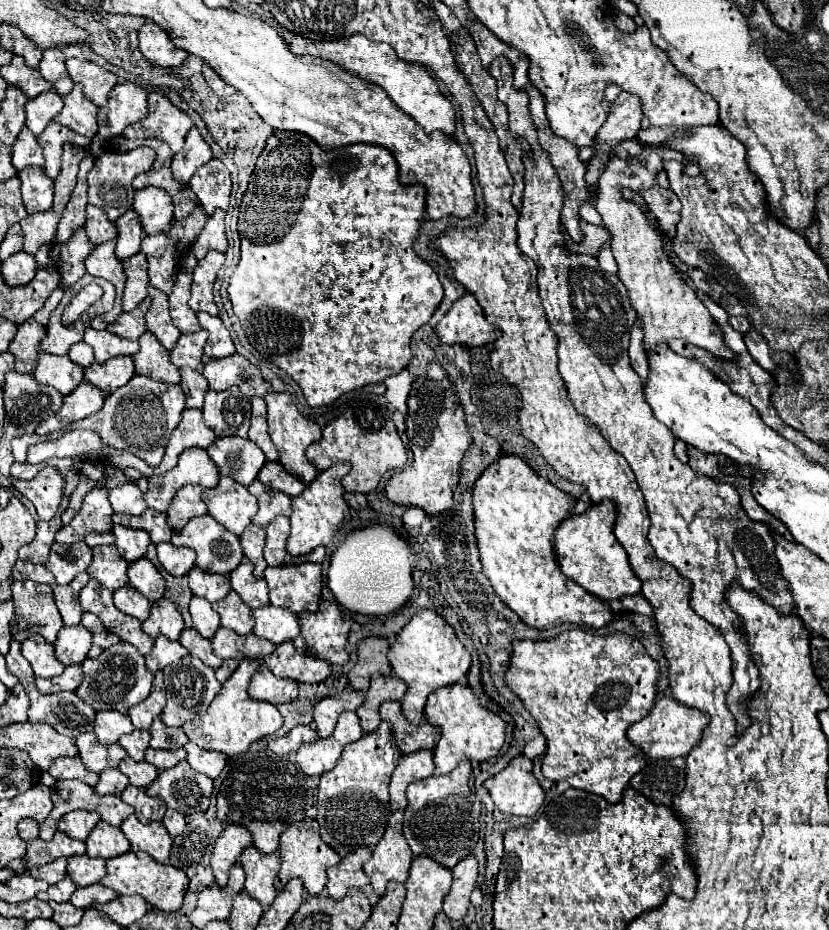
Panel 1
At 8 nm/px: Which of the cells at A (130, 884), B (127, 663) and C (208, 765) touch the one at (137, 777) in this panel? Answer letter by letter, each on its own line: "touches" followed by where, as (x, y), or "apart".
A: apart
B: apart
C: apart

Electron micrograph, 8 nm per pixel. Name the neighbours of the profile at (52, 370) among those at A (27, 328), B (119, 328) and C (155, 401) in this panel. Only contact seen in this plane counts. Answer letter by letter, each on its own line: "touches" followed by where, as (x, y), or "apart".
A: touches (37, 361)
B: apart
C: apart

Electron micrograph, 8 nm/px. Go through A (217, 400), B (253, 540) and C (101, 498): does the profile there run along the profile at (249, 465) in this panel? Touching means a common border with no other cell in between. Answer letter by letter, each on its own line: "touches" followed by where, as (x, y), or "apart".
A: touches (233, 436)
B: apart
C: apart

